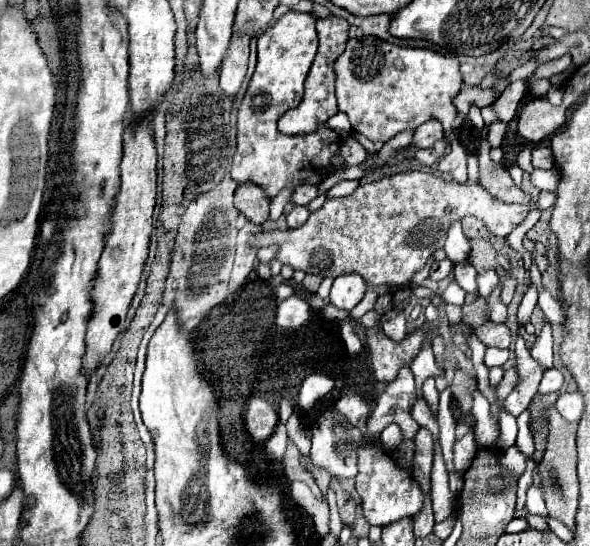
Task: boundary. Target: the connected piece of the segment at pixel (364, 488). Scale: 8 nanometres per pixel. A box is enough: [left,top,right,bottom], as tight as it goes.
[355,444,425,526]

